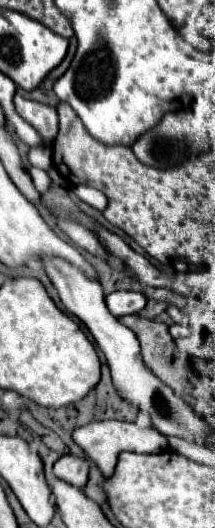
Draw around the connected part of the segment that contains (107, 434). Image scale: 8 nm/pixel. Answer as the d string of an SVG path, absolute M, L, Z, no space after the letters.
M92 421L80 429L74 431L74 441L86 451L88 459L92 459L104 477L110 477L116 467L116 459L122 451L134 451L134 453L162 453L168 449L168 437L158 433L152 427L138 427L136 423L130 421Z

